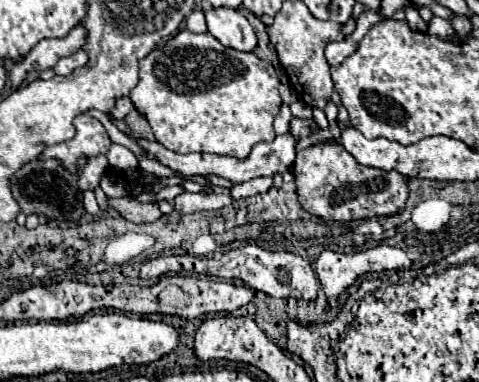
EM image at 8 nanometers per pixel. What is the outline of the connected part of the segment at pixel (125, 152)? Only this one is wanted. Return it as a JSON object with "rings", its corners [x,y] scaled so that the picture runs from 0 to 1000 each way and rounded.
{"rings":[[[234,380],[225,395],[225,421],[234,442],[251,442],[251,448],[267,448],[267,442],[288,442],[288,421],[280,411],[280,401],[255,380]]]}

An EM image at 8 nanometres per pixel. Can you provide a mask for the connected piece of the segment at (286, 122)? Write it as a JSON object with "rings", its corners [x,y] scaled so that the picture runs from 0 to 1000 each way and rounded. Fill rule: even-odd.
{"rings":[[[589,275],[580,306],[572,312],[572,343],[576,353],[589,353],[605,338],[605,312],[610,312],[610,296],[605,296],[605,280],[601,275]]]}

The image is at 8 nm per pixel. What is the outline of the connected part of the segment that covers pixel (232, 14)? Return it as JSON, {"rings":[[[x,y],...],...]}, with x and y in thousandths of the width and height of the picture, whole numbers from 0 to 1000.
{"rings":[[[480,18],[438,24],[430,29],[430,60],[434,60],[434,81],[468,123],[493,134],[530,134],[539,113],[526,65],[497,24],[480,24]]]}

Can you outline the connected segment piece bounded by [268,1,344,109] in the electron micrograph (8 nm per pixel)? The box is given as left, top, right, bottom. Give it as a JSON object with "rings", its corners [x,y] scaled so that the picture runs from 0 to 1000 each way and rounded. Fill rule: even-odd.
{"rings":[[[593,3],[589,24],[572,45],[572,65],[559,71],[559,92],[589,175],[605,202],[605,223],[618,238],[622,259],[647,280],[676,285],[697,238],[689,170],[681,165],[676,128],[689,107],[718,102],[718,92],[710,86],[710,65],[693,65],[693,55],[668,55],[651,45],[651,34],[630,3]]]}

